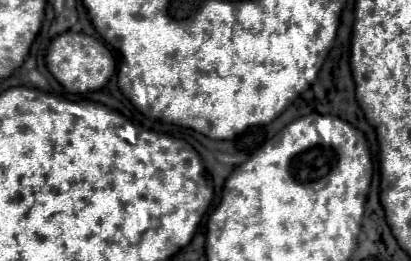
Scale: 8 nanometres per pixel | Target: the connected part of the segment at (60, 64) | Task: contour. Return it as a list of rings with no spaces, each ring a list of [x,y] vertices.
[[[66,31],[66,33],[58,35],[50,43],[48,55],[46,55],[46,65],[48,65],[48,71],[58,79],[58,83],[66,91],[70,91],[70,93],[86,93],[86,91],[98,91],[106,86],[110,75],[116,69],[116,57],[98,39],[94,39],[90,35],[84,35],[84,33]]]

